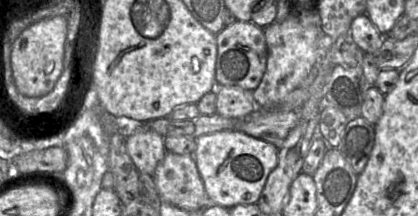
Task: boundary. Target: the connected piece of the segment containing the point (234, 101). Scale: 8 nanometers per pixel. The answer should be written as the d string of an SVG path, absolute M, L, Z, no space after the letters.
M217 86L216 113L226 118L246 118L257 104L253 97L253 90L246 90L238 86Z

